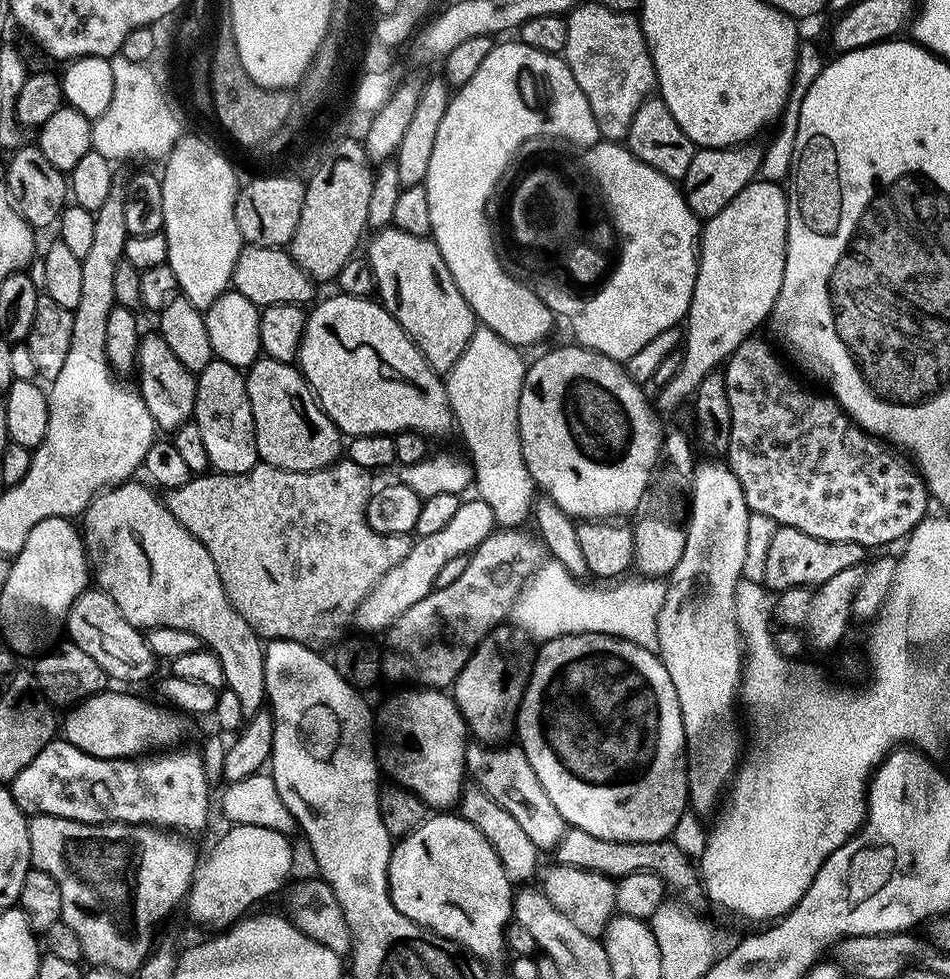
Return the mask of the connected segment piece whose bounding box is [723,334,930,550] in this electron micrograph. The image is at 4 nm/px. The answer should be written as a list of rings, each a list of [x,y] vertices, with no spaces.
[[[760,334],[749,336],[733,350],[723,373],[726,390],[728,391],[728,401],[730,402],[730,434],[728,435],[728,447],[726,449],[726,463],[742,486],[742,494],[746,498],[749,513],[764,514],[767,518],[772,518],[777,526],[802,530],[802,534],[810,534],[810,538],[822,538],[826,542],[854,542],[860,544],[866,550],[872,550],[879,544],[892,544],[895,540],[897,542],[903,541],[912,528],[929,515],[930,497],[928,487],[920,479],[917,469],[915,467],[907,468],[898,457],[892,456],[893,449],[891,447],[885,446],[879,439],[869,436],[864,429],[858,427],[845,414],[843,408],[832,399],[831,395],[815,396],[814,393],[807,392],[792,377],[791,370],[776,357],[775,350],[760,337]]]

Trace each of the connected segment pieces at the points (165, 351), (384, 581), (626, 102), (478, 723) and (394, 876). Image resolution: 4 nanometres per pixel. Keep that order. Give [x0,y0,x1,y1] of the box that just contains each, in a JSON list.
[[138,334,196,434],[355,499,497,634],[562,3,657,142],[450,630,534,742],[388,815,514,962]]

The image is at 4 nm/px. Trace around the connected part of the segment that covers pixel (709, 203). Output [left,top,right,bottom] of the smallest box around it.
[682,146,761,222]

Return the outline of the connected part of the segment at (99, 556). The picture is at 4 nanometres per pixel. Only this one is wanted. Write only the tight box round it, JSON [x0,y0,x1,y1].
[82,483,265,692]

